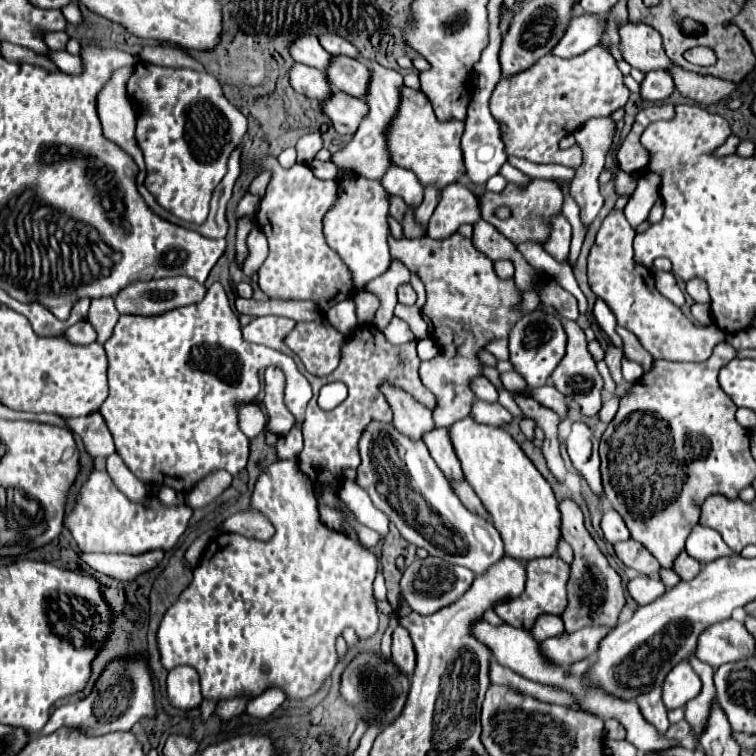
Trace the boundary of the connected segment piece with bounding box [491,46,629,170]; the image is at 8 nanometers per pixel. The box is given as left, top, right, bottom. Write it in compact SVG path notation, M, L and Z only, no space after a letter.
M593 46L591 50L587 50L575 58L569 58L569 60L547 54L535 66L511 76L511 78L501 80L491 96L491 114L495 116L495 120L499 124L503 124L501 136L503 136L503 144L507 146L507 156L525 158L535 164L563 164L567 168L577 170L581 166L581 162L565 160L569 156L561 154L559 140L567 134L573 134L589 118L611 116L615 110L625 106L627 98L629 98L629 90L623 84L623 74L617 68L615 58L605 48Z

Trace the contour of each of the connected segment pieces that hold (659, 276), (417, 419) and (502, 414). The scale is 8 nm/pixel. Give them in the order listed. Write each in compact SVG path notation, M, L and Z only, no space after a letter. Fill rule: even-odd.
M655 272L653 276L655 276L655 284L657 284L659 292L661 292L665 298L669 298L675 306L683 306L685 298L683 298L681 288L677 286L675 276L673 276L671 272Z
M383 382L379 390L385 394L385 400L391 404L393 426L401 434L419 440L425 432L435 428L431 410L425 404L419 404L409 392L403 392L401 388L395 388L389 382Z
M475 400L475 404L471 406L471 416L479 424L493 424L493 426L501 426L513 420L513 416L499 402L491 404L483 400Z

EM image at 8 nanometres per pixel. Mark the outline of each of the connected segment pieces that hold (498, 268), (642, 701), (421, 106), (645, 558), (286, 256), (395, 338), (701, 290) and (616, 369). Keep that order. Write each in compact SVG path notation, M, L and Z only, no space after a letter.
M497 260L495 262L495 272L501 280L509 280L509 278L513 278L513 264L509 260Z
M653 688L651 692L637 698L637 704L641 708L641 714L647 718L649 724L653 724L661 734L667 732L669 720L667 720L667 708L661 700L661 688Z
M403 86L403 100L399 102L399 112L387 128L387 148L391 152L391 162L415 172L417 180L425 184L435 184L439 190L451 182L457 182L465 174L463 152L459 146L463 134L463 122L439 122L433 114L429 100L419 90Z
M635 540L617 542L615 544L615 554L625 566L637 570L639 574L647 574L647 576L657 576L659 578L661 566L655 560L655 556L651 556L651 552L647 552L647 548L643 548L643 544L639 544Z
M269 154L261 158L259 168L261 172L271 172L259 210L261 230L269 240L269 256L259 270L259 288L269 298L305 298L313 300L319 308L327 308L327 302L333 298L351 298L351 272L339 254L325 244L323 236L323 216L335 206L337 182L315 178L311 168L303 164L285 170Z
M393 318L389 322L389 326L383 330L383 334L385 334L385 340L389 340L389 344L395 344L395 346L405 344L407 340L415 338L413 332L409 330L409 326L403 320L399 320L399 318Z
M693 278L691 282L687 282L687 288L689 288L689 296L695 302L709 302L709 290L707 290L707 282L705 280Z
M615 346L607 348L605 362L609 366L609 372L611 372L611 378L615 380L615 384L623 382L623 376L621 376L621 356L623 356L623 352L619 348L615 348Z

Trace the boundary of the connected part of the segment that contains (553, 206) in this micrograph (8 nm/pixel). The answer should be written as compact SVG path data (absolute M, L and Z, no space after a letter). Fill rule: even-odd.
M533 180L527 186L517 186L517 184L509 182L503 192L485 192L485 194L477 196L477 200L479 200L479 208L481 208L481 218L487 220L489 224L493 224L513 244L521 244L525 241L545 242L550 229L547 228L547 224L543 224L543 220L549 220L549 216L553 212L557 214L563 206L563 194L553 180ZM503 204L509 206L513 212L513 216L509 220L499 220L493 214L495 208L499 208Z

